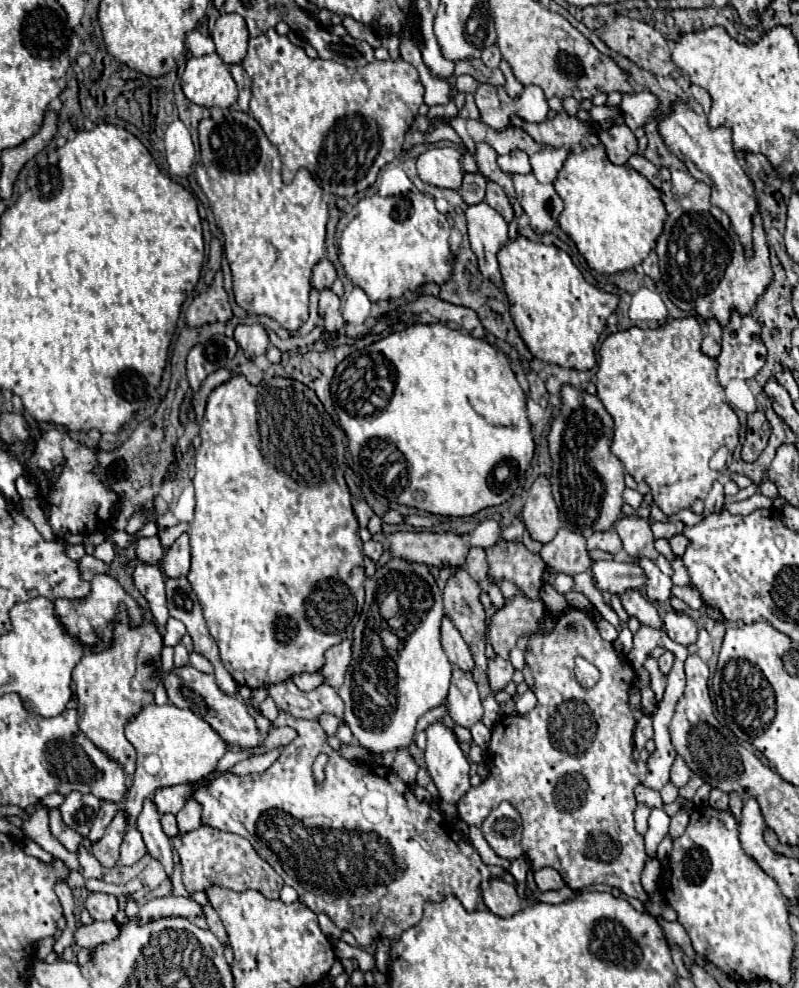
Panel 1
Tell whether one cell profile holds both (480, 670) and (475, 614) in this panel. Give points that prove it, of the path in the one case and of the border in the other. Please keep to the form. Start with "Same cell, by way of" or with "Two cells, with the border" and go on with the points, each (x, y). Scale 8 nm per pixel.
Same cell, by way of (480, 642)

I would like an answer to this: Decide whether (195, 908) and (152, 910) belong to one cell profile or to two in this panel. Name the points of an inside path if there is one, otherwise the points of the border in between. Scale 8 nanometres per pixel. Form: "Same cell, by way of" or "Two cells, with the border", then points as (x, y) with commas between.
Same cell, by way of (174, 906)

